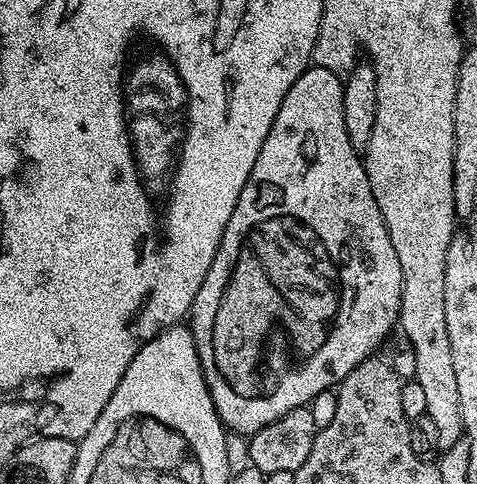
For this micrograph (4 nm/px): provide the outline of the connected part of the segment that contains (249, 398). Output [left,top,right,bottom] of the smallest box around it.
[189,66,402,438]

